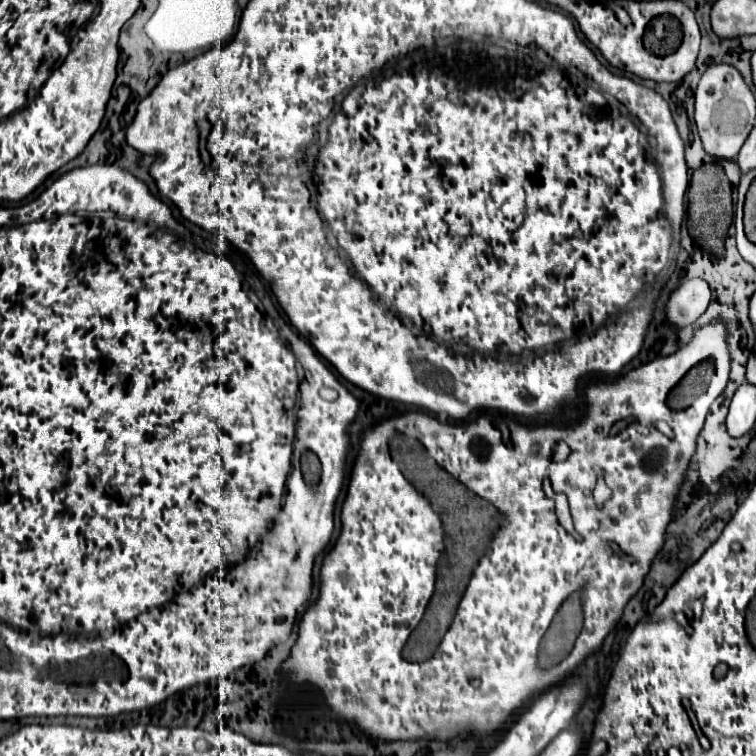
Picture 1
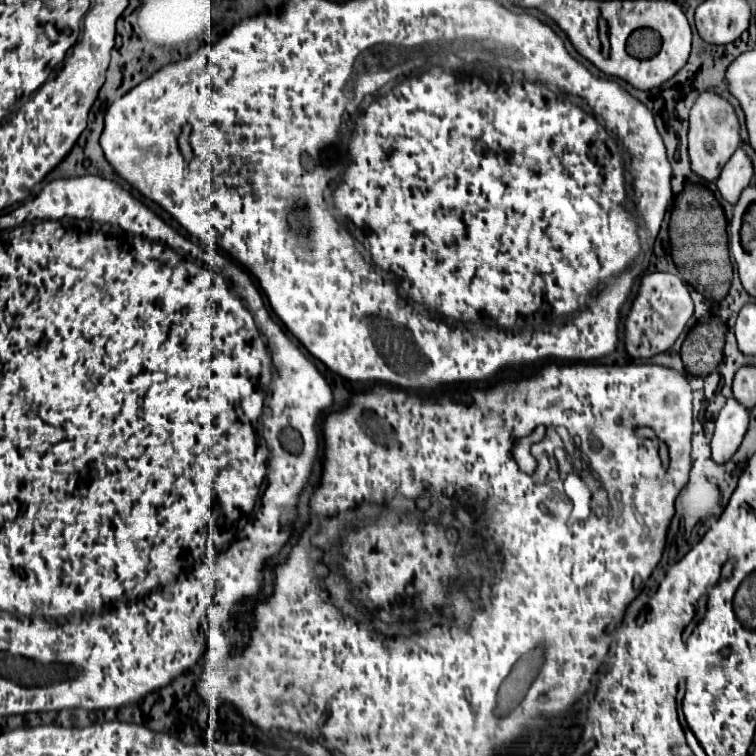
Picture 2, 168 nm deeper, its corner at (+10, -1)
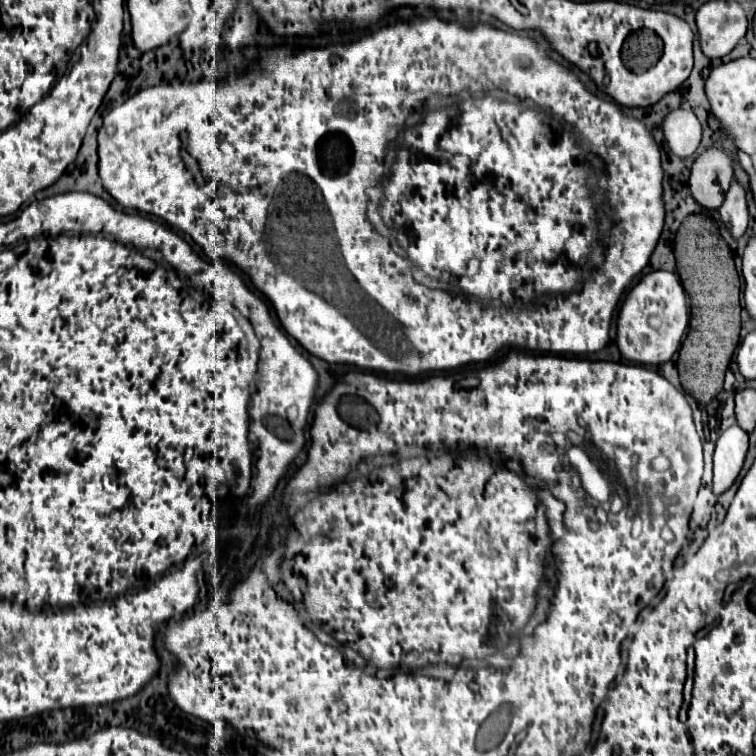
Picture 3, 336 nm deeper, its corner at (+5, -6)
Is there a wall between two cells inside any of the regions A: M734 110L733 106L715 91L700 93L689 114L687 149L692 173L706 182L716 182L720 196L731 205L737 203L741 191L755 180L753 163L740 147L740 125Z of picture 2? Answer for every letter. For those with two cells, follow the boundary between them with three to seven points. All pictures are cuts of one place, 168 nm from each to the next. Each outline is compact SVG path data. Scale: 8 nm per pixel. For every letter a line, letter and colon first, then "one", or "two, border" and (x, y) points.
A: two, border (739, 145), (721, 168), (716, 181)

